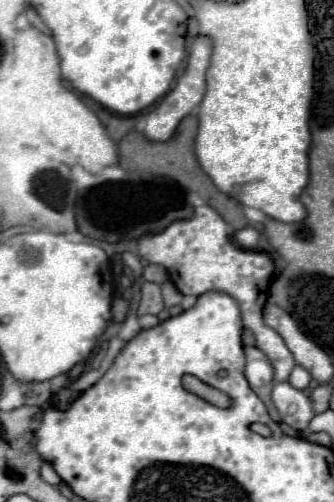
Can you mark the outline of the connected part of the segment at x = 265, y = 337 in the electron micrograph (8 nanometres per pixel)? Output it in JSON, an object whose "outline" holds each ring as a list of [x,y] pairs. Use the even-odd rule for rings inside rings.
{"outline":[[[196,207],[190,219],[180,219],[170,223],[160,233],[146,233],[138,237],[138,255],[148,261],[166,267],[172,283],[182,295],[202,295],[206,291],[218,289],[232,295],[242,309],[242,323],[256,337],[256,347],[274,365],[274,381],[286,381],[292,367],[296,365],[294,355],[284,345],[284,339],[264,323],[264,303],[268,299],[270,277],[274,273],[274,263],[268,253],[256,249],[238,247],[224,233],[224,219],[212,207]]]}

